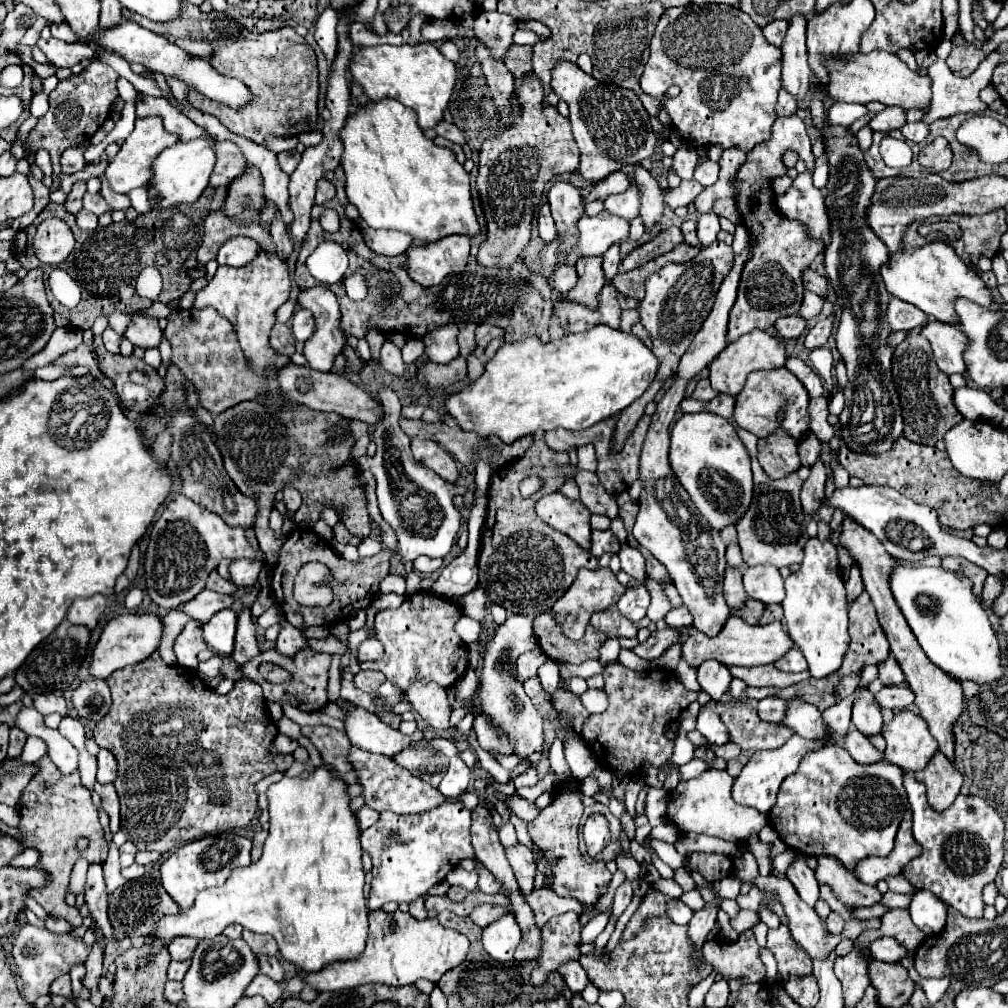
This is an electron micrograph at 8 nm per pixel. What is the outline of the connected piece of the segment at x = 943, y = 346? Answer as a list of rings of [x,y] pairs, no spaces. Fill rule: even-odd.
[[[930,321],[924,325],[922,335],[926,335],[926,339],[932,343],[936,363],[946,375],[966,373],[964,351],[968,347],[968,337],[960,331],[958,325]]]

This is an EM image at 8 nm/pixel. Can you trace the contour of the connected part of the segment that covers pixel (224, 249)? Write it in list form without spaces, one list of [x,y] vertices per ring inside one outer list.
[[[230,237],[218,251],[218,263],[230,267],[242,267],[246,261],[258,255],[260,245],[250,237]]]

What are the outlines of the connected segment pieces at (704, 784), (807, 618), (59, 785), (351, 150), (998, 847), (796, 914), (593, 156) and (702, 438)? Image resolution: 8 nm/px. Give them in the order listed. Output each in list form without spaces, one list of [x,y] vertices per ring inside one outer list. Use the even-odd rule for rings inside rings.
[[[716,769],[704,771],[696,779],[680,781],[678,787],[668,793],[668,817],[678,825],[682,833],[704,833],[734,843],[748,839],[750,833],[760,831],[768,819],[762,819],[756,811],[750,811],[750,807],[738,807],[730,795],[732,783],[734,779],[726,771]]]
[[[808,539],[804,559],[796,573],[786,579],[786,599],[782,601],[788,633],[808,661],[810,677],[822,679],[836,673],[848,649],[848,605],[846,589],[838,575],[838,551],[832,541]]]
[[[44,755],[40,761],[34,763],[38,773],[34,779],[26,785],[26,789],[20,795],[20,801],[16,805],[16,813],[20,815],[18,823],[18,841],[24,847],[32,847],[40,853],[38,869],[46,871],[50,881],[42,889],[32,889],[30,895],[46,909],[46,913],[64,917],[74,927],[82,925],[82,915],[76,907],[68,907],[64,901],[68,879],[72,873],[74,863],[78,857],[84,857],[88,863],[104,863],[108,855],[108,843],[104,839],[102,825],[98,821],[98,811],[92,803],[92,793],[86,789],[80,781],[80,773],[74,771],[70,775],[64,775],[48,755]],[[42,783],[52,783],[52,789],[46,789]],[[80,837],[88,839],[88,847],[84,851],[76,849],[76,841]]]
[[[380,99],[360,107],[350,115],[340,133],[344,153],[340,165],[346,171],[346,193],[348,201],[358,207],[360,217],[372,229],[394,229],[404,231],[414,237],[414,241],[438,241],[448,235],[468,235],[474,237],[480,233],[470,197],[470,175],[456,161],[456,155],[438,147],[432,139],[424,137],[418,127],[416,113],[408,107],[402,107],[396,99]]]
[[[908,771],[904,773],[904,787],[914,813],[914,839],[924,851],[904,867],[902,875],[912,887],[936,893],[964,917],[982,917],[982,889],[996,879],[1002,865],[1004,821],[984,799],[972,795],[958,795],[946,811],[934,811],[928,805],[924,783]]]
[[[768,875],[768,877],[758,877],[754,881],[754,885],[778,895],[778,901],[786,909],[786,917],[790,923],[788,927],[790,927],[794,941],[800,943],[812,959],[822,959],[828,951],[832,951],[846,937],[844,933],[840,933],[840,935],[824,933],[820,917],[816,915],[816,911],[812,907],[808,907],[800,899],[800,895],[796,893],[790,879]]]
[[[558,63],[552,71],[554,93],[570,105],[570,123],[574,139],[580,147],[580,177],[588,185],[596,185],[610,173],[620,171],[624,165],[636,165],[650,157],[656,149],[656,137],[648,119],[648,113],[636,93],[604,85],[602,81],[586,75],[574,63]]]
[[[694,413],[694,415],[682,415],[672,429],[672,445],[670,445],[670,465],[684,485],[684,489],[694,499],[694,505],[698,507],[700,515],[710,523],[710,527],[724,529],[726,525],[736,523],[746,507],[752,501],[752,471],[750,471],[750,459],[746,453],[746,447],[742,445],[734,425],[714,413]]]

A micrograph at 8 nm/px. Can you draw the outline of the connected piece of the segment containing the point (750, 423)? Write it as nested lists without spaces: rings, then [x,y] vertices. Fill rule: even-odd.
[[[786,367],[772,369],[772,371],[754,371],[748,375],[748,381],[744,389],[736,395],[736,407],[734,407],[734,423],[740,429],[746,429],[754,433],[756,437],[766,437],[778,427],[786,427],[796,439],[802,439],[808,431],[808,391],[798,381],[796,375],[792,375]],[[778,415],[784,415],[782,421],[778,421]]]

